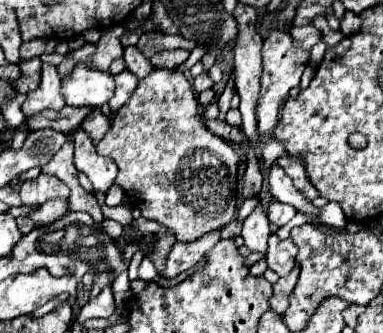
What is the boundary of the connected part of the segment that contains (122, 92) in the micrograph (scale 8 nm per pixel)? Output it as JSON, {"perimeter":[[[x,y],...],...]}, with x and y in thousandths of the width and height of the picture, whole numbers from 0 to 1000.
{"perimeter":[[[316,213],[311,225],[300,225],[300,249],[305,249],[300,285],[285,297],[285,321],[290,321],[295,339],[311,333],[321,321],[321,309],[342,291],[342,279],[352,273],[363,237],[347,219],[337,219],[337,213]]]}

